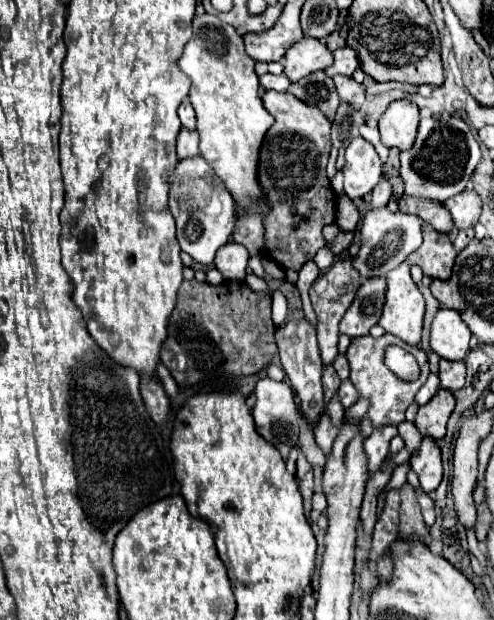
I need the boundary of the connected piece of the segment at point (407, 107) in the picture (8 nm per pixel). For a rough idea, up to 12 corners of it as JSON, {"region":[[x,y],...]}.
{"region":[[394,101],[378,121],[386,147],[410,149],[418,107]]}

